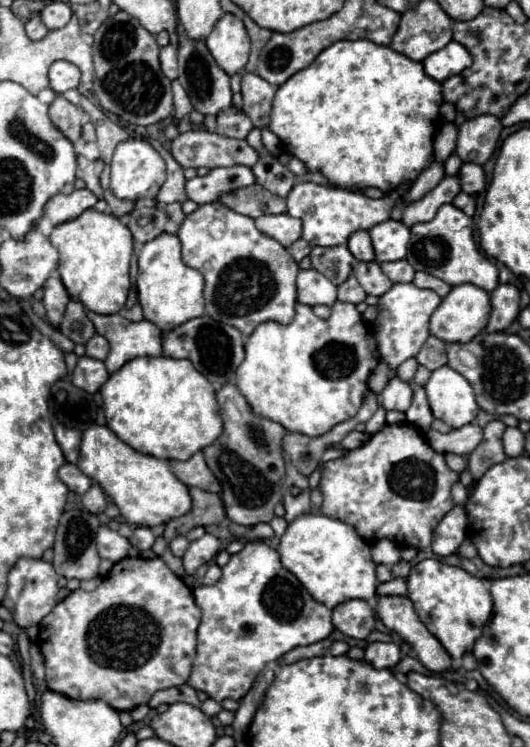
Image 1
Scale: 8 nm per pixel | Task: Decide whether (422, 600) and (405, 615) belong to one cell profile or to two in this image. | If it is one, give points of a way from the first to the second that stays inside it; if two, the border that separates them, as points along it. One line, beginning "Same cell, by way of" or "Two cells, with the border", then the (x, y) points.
Two cells, with the border (406, 596), (413, 602), (413, 607), (421, 623), (441, 642), (441, 645), (445, 647), (447, 653), (456, 662)

